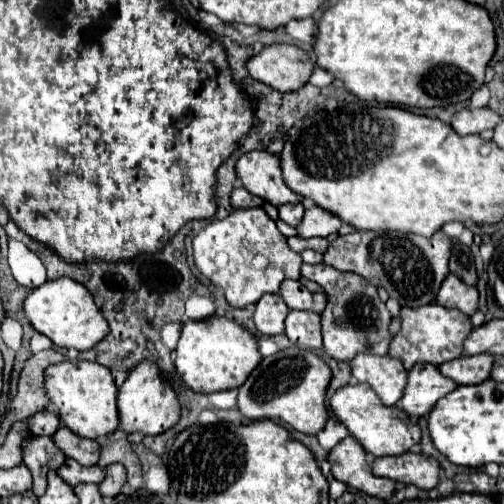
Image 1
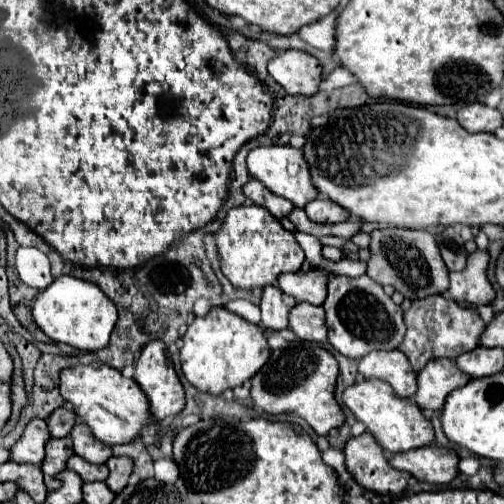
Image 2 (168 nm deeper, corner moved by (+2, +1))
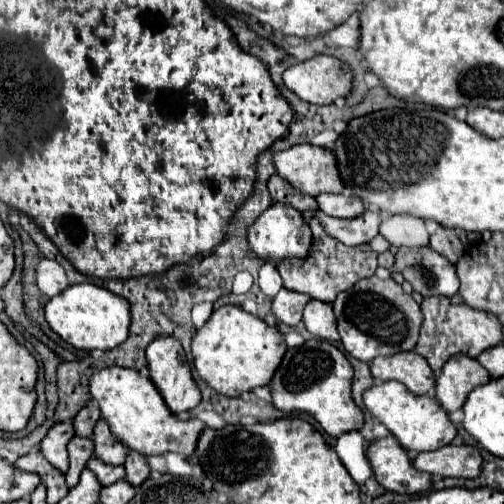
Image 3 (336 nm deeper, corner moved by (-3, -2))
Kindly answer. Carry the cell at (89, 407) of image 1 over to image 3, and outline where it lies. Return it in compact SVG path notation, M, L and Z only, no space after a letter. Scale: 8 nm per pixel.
M102 368L94 372L88 380L90 400L98 404L102 412L102 420L110 426L110 432L116 440L122 440L130 450L136 450L144 456L148 454L166 454L178 452L190 456L196 448L196 440L204 430L204 424L198 418L178 420L164 404L160 392L150 382L150 378L142 376L132 368Z

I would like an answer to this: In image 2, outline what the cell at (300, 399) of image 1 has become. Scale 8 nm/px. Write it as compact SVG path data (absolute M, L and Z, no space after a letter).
M295 341L293 347L273 351L269 361L251 379L251 399L265 413L295 413L303 417L317 435L327 435L345 423L343 409L335 401L337 375L337 359L327 349L313 341Z

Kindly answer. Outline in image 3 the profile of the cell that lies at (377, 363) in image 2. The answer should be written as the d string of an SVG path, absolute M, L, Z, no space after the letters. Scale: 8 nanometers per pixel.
M398 352L392 356L378 356L370 362L370 372L376 380L396 380L408 386L416 396L428 394L434 388L434 374L426 360L414 352Z

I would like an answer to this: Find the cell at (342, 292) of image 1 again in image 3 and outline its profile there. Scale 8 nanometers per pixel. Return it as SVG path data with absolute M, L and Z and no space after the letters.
M376 276L364 278L356 282L352 288L348 288L346 292L340 292L332 306L338 320L338 332L344 350L348 354L364 352L364 354L350 354L362 362L370 362L382 354L390 356L390 354L412 350L418 342L422 310L412 300L412 296L402 292L400 284L396 284L392 278L388 280L380 280Z

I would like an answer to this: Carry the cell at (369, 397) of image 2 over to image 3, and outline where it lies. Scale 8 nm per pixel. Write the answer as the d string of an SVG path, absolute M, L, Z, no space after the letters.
M390 380L374 384L370 390L362 394L364 406L370 410L370 414L382 422L392 436L398 438L400 446L406 452L426 452L434 448L442 448L450 444L456 436L456 426L448 420L448 414L434 402L434 398L428 396L414 396L406 390L404 384Z

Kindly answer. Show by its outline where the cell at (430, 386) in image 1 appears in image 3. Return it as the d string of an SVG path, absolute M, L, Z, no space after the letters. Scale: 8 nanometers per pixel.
M452 356L442 366L436 378L434 398L446 412L462 408L462 402L472 392L472 388L488 382L488 372L470 356Z

